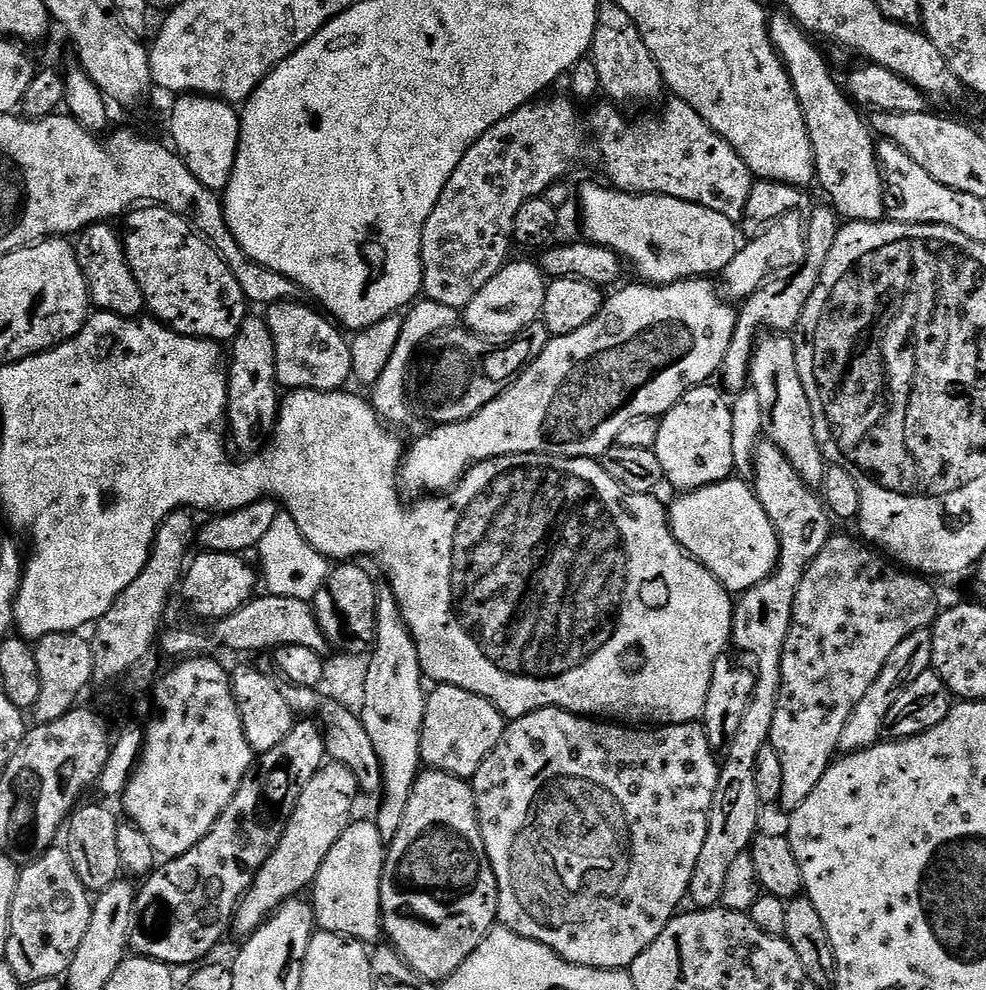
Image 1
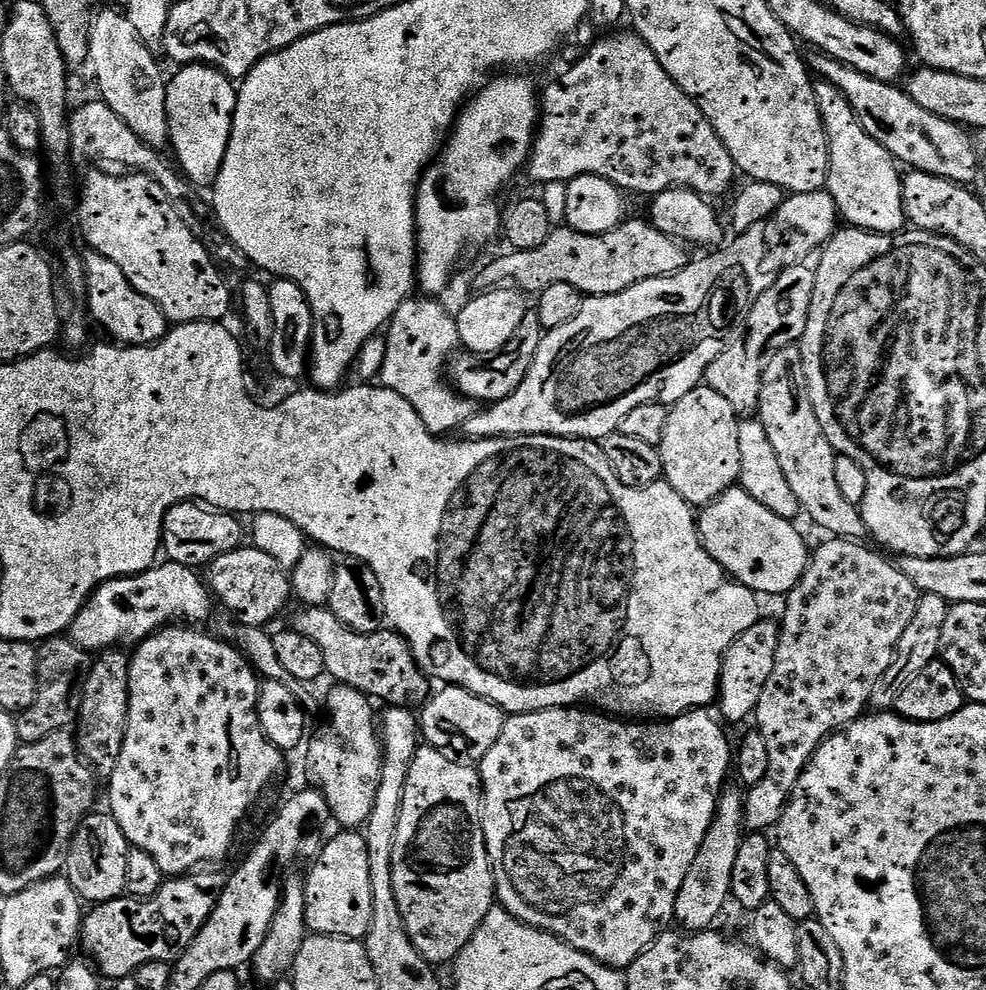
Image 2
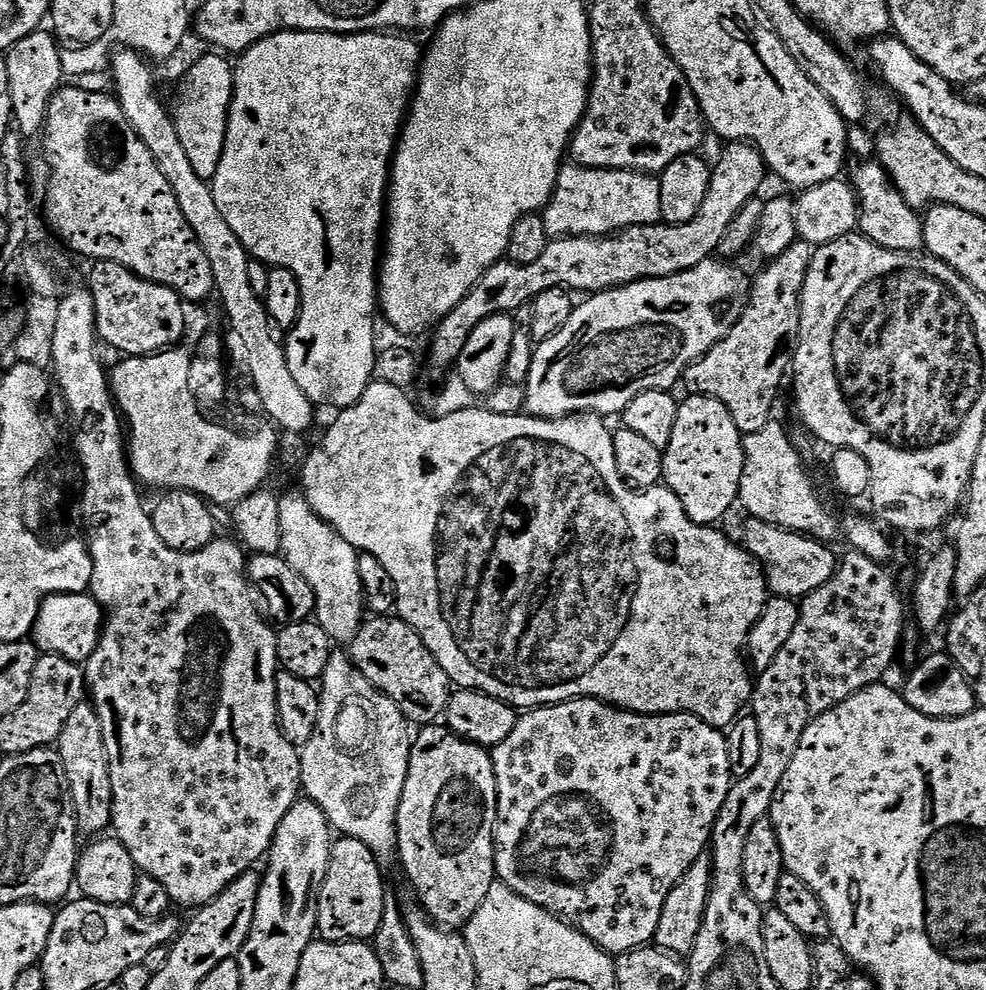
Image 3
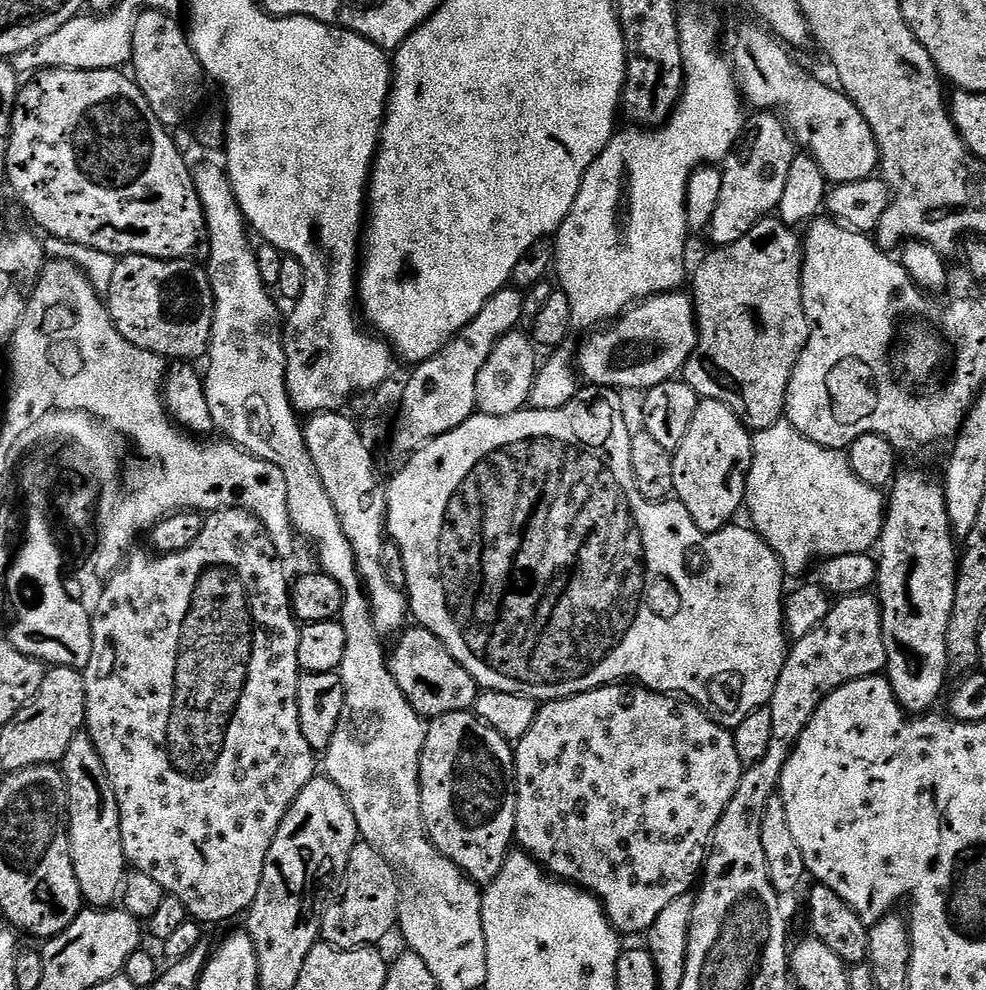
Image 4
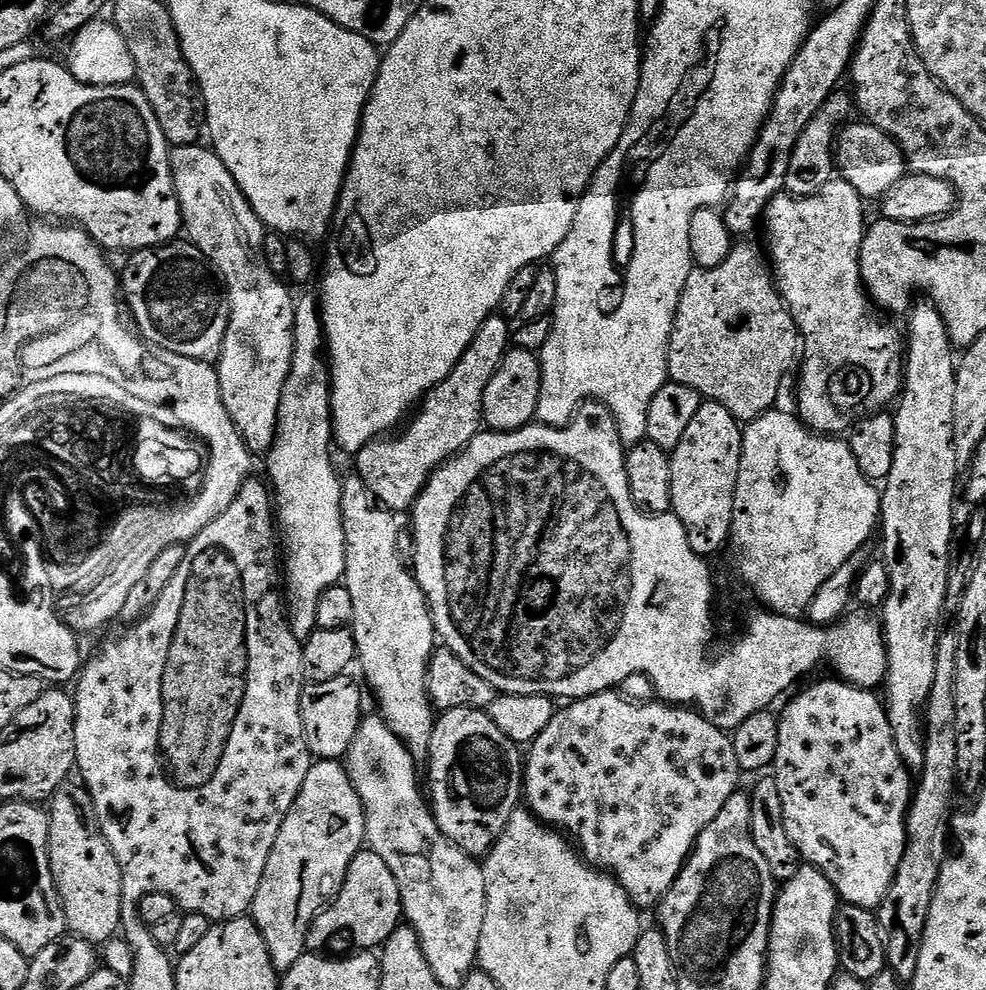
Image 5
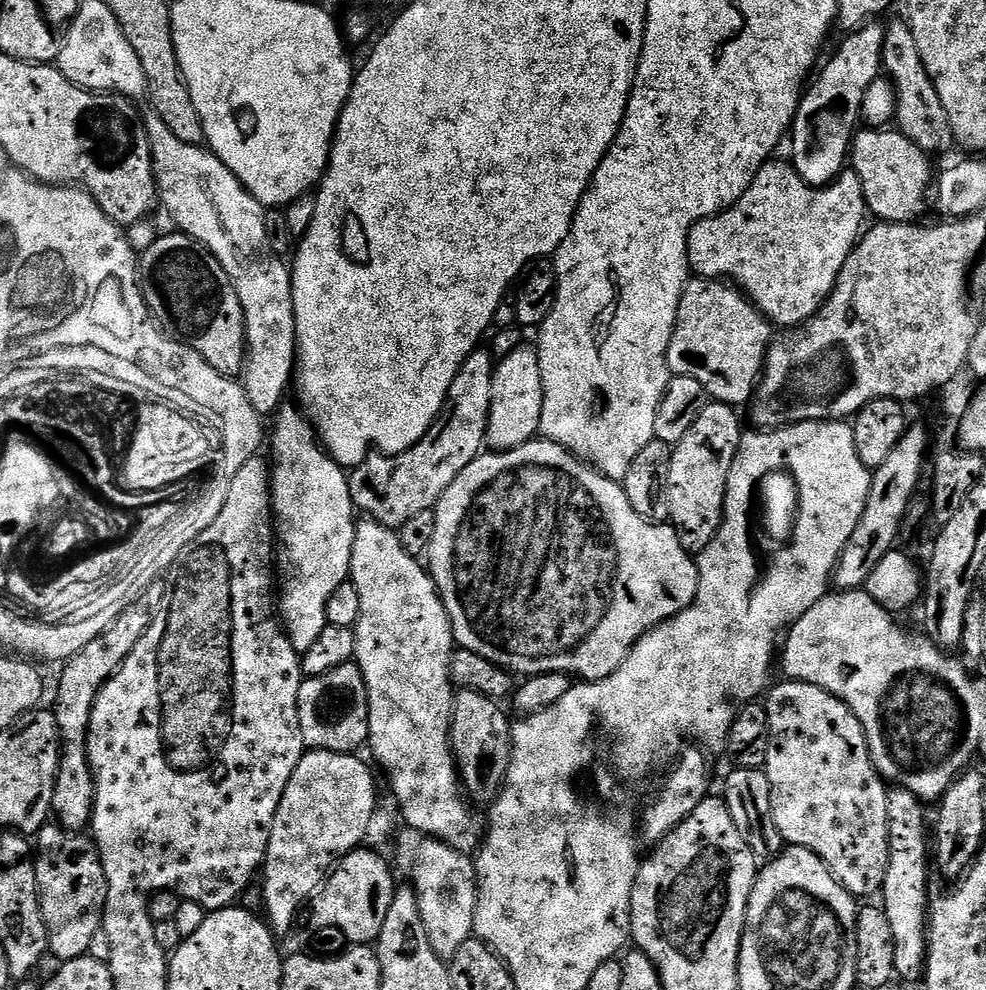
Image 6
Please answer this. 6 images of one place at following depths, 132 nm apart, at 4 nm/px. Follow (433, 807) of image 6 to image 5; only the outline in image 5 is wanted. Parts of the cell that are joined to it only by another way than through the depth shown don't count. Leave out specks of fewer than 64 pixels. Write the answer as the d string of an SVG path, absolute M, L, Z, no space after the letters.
M359 475L344 476L340 505L342 522L346 534L346 566L343 587L350 590L354 598L354 618L351 622L352 637L356 643L358 668L364 671L372 692L376 695L379 715L398 734L403 744L408 745L410 754L417 762L427 761L432 732L436 729L432 699L428 697L428 663L438 647L438 633L428 609L428 600L418 586L415 575L400 561L400 548L396 545L397 517L381 506L370 494L370 490Z

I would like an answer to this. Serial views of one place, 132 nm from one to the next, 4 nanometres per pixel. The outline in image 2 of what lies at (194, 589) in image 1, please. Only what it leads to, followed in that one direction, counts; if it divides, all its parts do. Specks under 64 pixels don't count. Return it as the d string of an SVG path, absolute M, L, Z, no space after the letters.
M241 546L235 548L230 554L222 554L222 558L213 560L206 568L206 583L215 599L224 603L228 612L233 612L235 619L246 626L263 628L271 625L271 620L293 599L292 582L289 573L281 564L274 562L270 554L255 546Z

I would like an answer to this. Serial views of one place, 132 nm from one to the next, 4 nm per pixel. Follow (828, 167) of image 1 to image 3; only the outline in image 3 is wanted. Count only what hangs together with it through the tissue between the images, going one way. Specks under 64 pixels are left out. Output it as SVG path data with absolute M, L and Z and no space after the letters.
M879 162L858 165L856 173L850 176L850 183L856 189L860 206L859 227L863 235L878 246L895 252L916 254L924 248L924 221L921 213L904 201L888 177L888 171Z

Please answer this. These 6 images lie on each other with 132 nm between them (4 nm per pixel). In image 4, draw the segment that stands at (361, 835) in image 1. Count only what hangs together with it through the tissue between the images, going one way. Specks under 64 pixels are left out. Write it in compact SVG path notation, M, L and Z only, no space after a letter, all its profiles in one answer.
M357 843L346 861L346 888L340 902L340 913L326 924L326 940L332 947L341 950L379 945L379 940L388 931L397 927L396 897L397 889L386 871L386 865L371 846Z

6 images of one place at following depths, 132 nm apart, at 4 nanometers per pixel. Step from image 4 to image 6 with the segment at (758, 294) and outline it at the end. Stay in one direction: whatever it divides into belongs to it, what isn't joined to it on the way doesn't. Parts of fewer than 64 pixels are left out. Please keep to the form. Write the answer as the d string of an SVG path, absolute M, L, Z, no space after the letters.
M689 279L684 287L684 297L680 299L676 329L668 347L669 373L702 382L713 401L733 406L747 405L760 383L768 350L774 343L772 331L774 328L768 317L763 316L741 289L719 280Z

